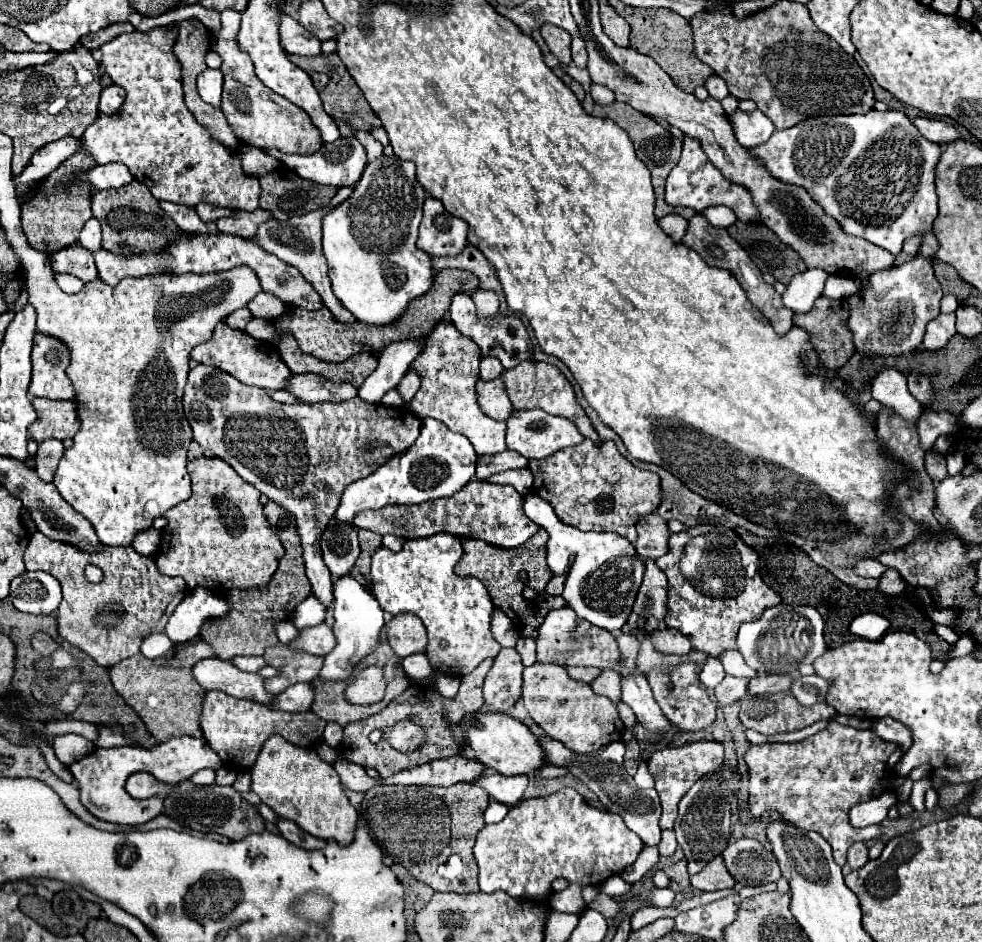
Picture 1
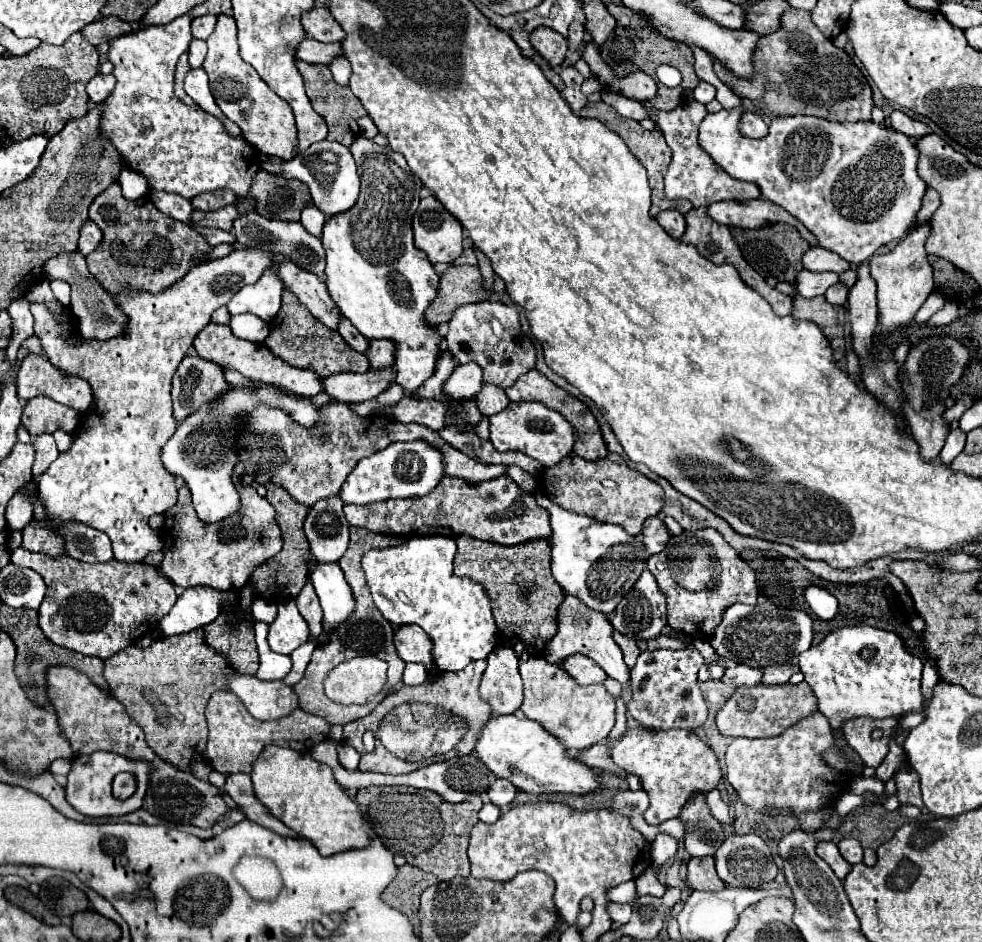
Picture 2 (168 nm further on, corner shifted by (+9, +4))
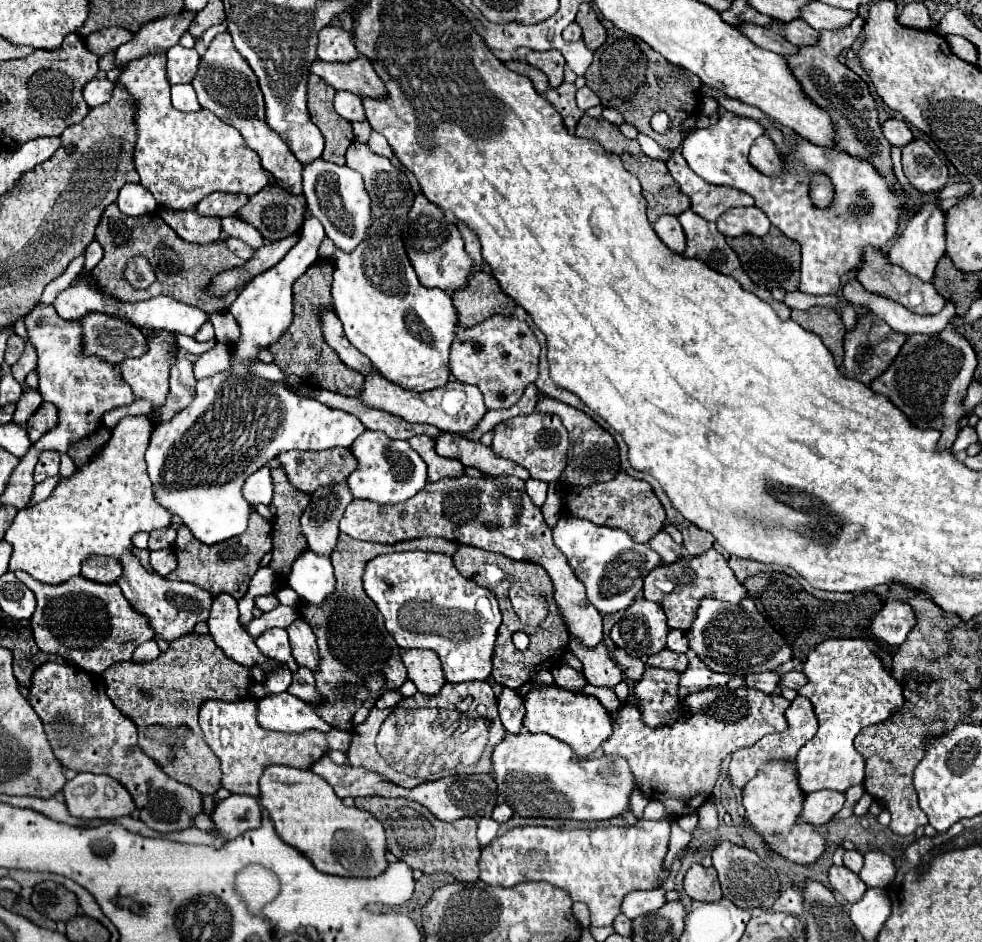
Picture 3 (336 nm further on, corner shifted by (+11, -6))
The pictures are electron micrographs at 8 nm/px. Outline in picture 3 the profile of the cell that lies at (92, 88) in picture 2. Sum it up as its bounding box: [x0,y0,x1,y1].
[84,78,114,108]

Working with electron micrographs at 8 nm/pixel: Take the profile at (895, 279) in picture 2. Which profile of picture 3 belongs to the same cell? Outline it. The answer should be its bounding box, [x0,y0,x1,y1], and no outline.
[888,200,946,280]

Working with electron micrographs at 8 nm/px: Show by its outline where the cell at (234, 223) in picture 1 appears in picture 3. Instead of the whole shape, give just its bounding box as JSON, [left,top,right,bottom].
[158,208,222,244]

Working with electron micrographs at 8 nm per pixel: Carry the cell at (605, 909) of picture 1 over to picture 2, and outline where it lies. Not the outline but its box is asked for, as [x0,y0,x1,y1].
[608,902,632,924]

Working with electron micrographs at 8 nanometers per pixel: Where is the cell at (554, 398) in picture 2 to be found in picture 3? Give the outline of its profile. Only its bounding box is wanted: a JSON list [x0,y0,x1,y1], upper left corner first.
[536,396,620,488]

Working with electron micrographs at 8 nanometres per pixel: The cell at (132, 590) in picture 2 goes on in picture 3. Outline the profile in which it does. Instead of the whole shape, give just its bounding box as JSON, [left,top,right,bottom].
[14,570,154,674]

